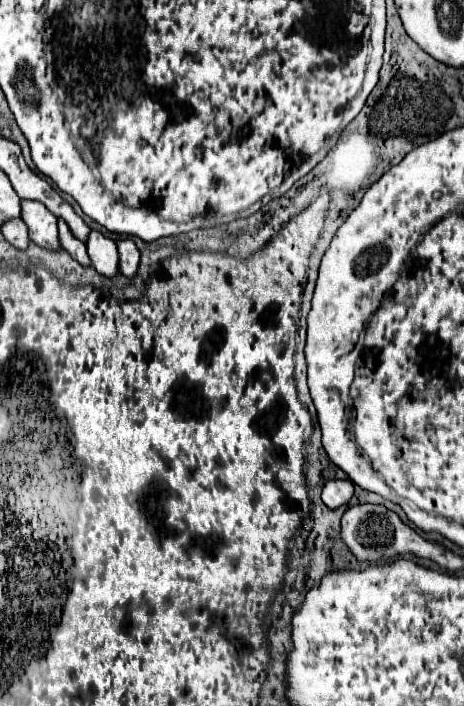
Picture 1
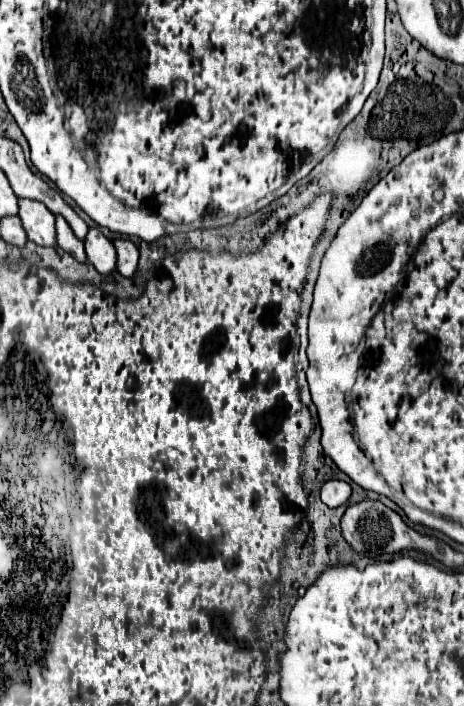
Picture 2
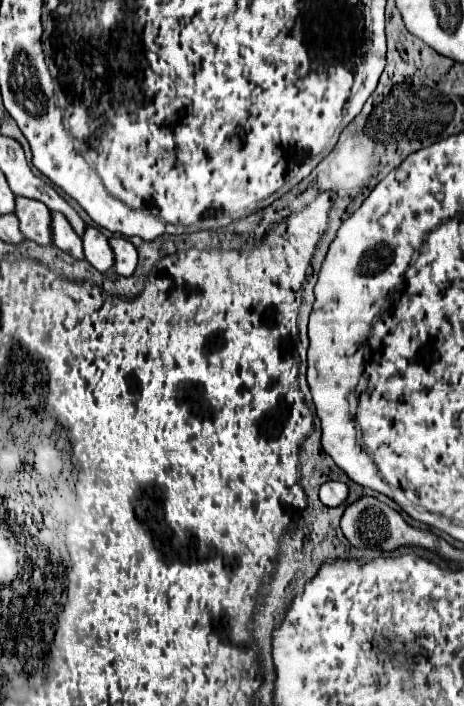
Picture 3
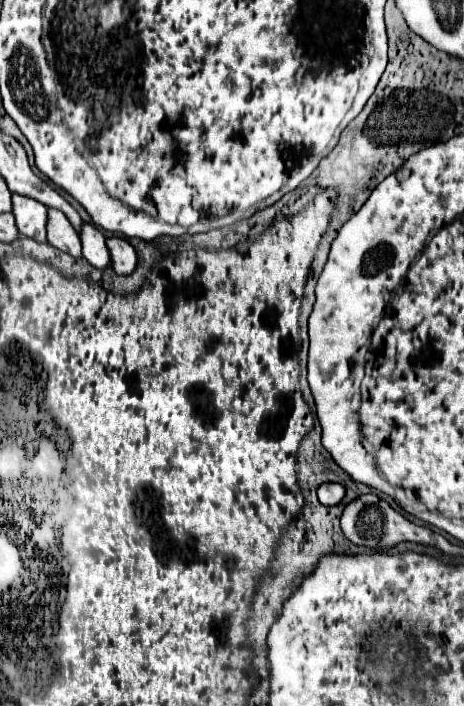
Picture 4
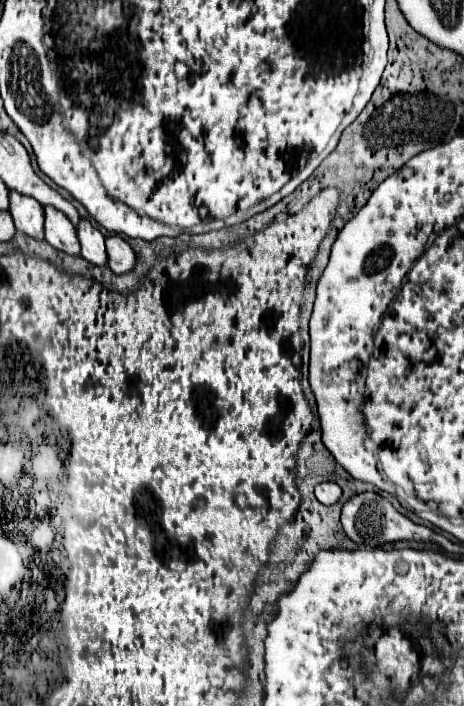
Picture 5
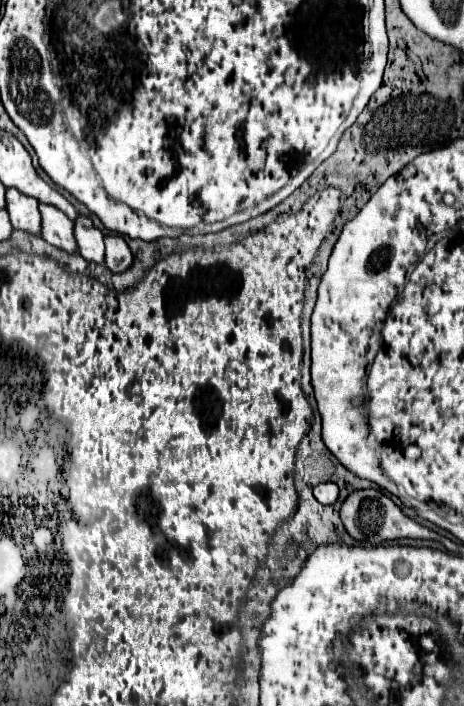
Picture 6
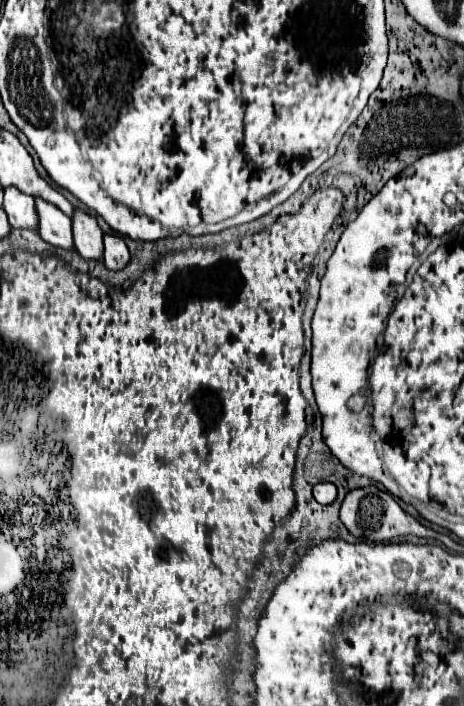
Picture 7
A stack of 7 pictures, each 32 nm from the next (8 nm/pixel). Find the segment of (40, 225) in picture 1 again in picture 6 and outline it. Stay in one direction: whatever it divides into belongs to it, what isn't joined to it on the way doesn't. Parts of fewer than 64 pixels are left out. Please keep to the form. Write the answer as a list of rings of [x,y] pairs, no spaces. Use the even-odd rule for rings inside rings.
[[[16,188],[6,190],[6,212],[10,214],[10,222],[16,230],[26,230],[32,234],[40,234],[40,212],[38,200],[16,192]]]

